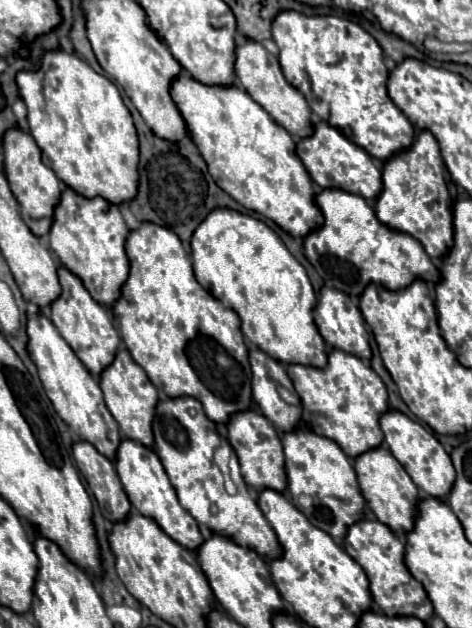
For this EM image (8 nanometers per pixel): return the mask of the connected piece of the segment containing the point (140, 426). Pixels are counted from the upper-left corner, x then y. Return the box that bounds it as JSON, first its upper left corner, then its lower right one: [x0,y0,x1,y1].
[100,349,158,445]

